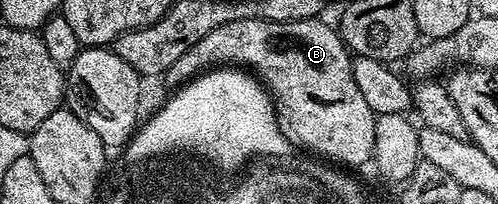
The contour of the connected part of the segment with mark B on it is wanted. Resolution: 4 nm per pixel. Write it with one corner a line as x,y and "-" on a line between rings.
255,16
228,21
223,23
223,27
215,27
215,31
203,35
199,43
193,44
185,54
179,55
179,59
175,59
175,63
171,63
169,70
163,74
163,81
170,87
180,87
210,67
248,67
252,70
272,97
282,133
302,150
320,155
333,163
342,161
341,165
345,167
370,164
375,147
377,117
371,107
367,107
355,84
353,57
345,48
340,32
334,26
332,29
325,19
312,17
298,21
266,21
264,17

